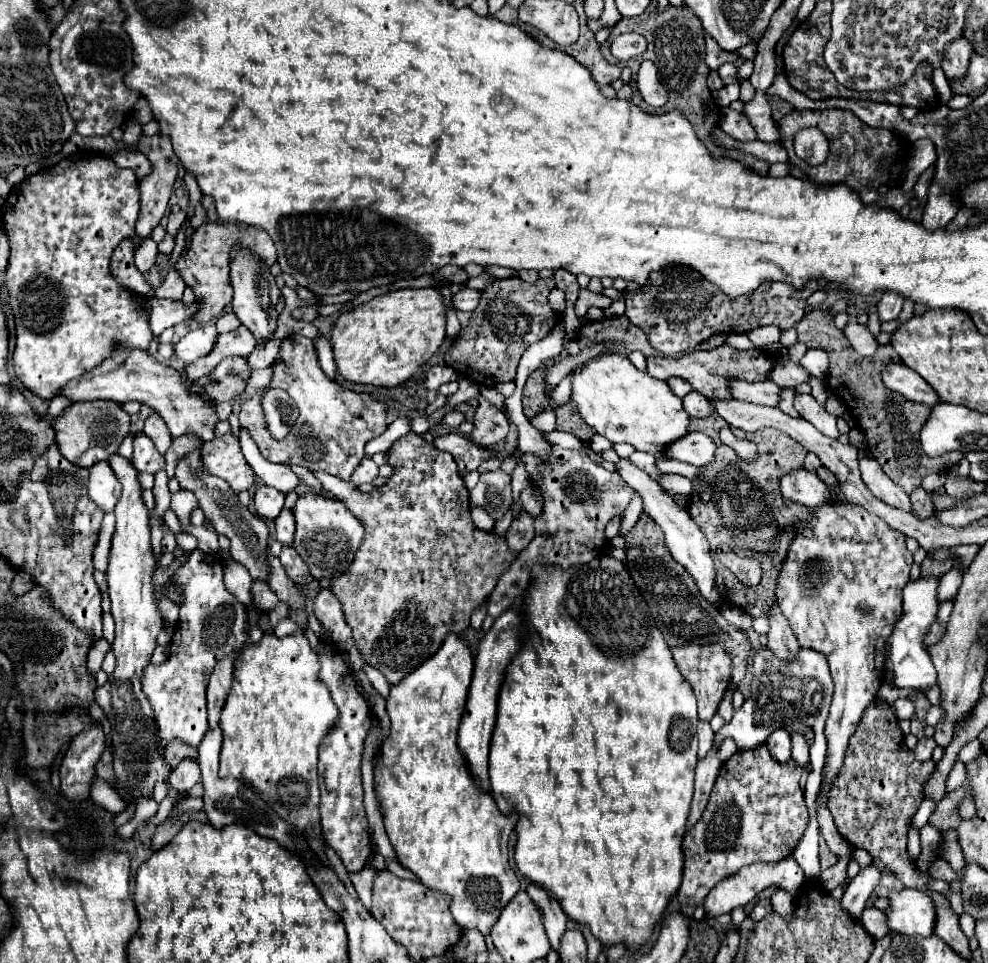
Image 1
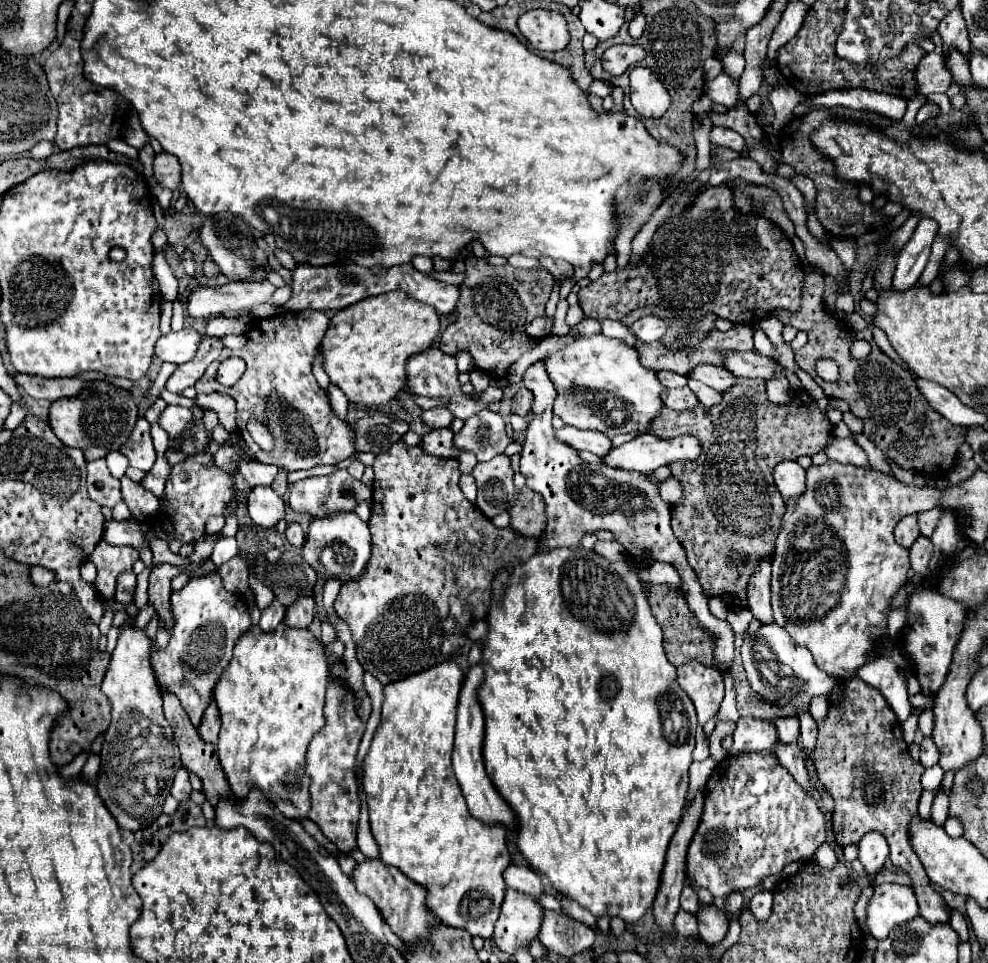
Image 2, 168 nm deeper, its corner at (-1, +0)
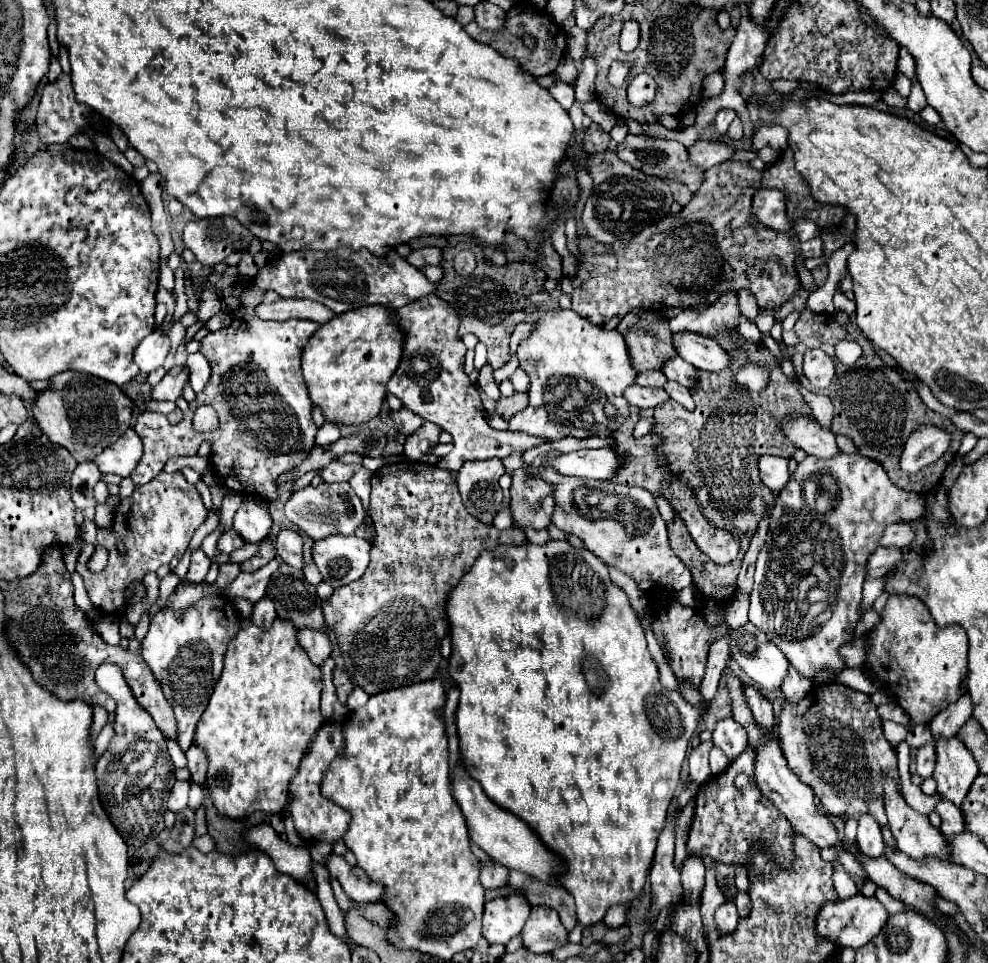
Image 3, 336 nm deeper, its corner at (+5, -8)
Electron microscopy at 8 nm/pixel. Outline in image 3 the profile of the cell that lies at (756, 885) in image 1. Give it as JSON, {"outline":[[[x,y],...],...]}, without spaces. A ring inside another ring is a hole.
{"outline":[[[726,901],[724,905],[718,907],[718,911],[714,913],[714,923],[716,923],[716,929],[720,935],[728,935],[728,933],[734,933],[736,931],[736,925],[738,925],[738,911],[736,911],[736,905]]]}

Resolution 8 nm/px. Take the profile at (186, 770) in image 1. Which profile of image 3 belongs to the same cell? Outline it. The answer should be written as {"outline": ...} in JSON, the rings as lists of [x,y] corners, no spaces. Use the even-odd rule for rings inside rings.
{"outline":[[[176,781],[174,787],[170,789],[170,799],[168,799],[168,809],[170,811],[182,811],[188,805],[188,791],[190,783],[188,781]]]}

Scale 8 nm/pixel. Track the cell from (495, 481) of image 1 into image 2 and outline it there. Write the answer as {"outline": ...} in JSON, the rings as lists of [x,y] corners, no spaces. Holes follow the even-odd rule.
{"outline":[[[496,455],[486,463],[478,463],[472,471],[478,485],[476,507],[488,515],[500,515],[510,509],[516,497],[516,487],[512,483],[514,471],[506,455]]]}

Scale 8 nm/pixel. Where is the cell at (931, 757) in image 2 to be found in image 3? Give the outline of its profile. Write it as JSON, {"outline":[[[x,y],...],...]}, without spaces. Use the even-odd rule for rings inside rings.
{"outline":[[[926,743],[924,747],[918,749],[918,755],[916,755],[916,767],[918,767],[918,775],[920,777],[932,777],[932,771],[934,771],[934,765],[936,765],[936,751],[934,751],[934,743]]]}

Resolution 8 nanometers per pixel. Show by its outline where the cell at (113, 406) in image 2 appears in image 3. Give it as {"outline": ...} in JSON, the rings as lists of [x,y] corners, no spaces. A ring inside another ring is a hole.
{"outline":[[[64,371],[52,377],[52,385],[44,391],[38,391],[40,397],[34,401],[34,419],[42,433],[48,435],[52,443],[58,443],[66,447],[78,463],[92,461],[98,453],[102,453],[108,445],[112,445],[132,423],[132,399],[124,395],[124,391],[118,385],[112,385],[104,379],[92,377],[88,373],[76,373],[76,371]]]}

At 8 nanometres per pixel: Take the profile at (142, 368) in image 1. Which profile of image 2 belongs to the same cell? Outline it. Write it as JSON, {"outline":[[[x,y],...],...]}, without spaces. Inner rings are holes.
{"outline":[[[16,373],[18,387],[34,397],[34,399],[46,399],[46,401],[58,401],[62,397],[74,397],[82,391],[82,385],[88,385],[88,381],[82,381],[78,377],[74,379],[42,379],[42,377],[30,377]]]}

